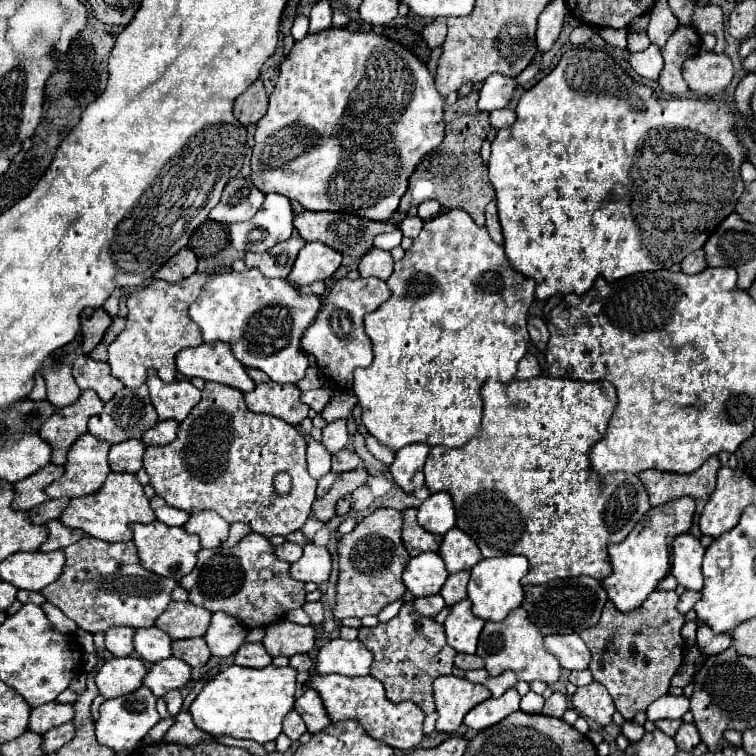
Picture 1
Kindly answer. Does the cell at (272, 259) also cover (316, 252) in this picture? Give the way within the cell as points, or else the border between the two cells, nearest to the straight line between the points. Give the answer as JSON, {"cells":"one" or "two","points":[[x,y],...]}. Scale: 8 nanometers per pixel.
{"cells":"two","points":[[286,279],[301,248],[306,243]]}

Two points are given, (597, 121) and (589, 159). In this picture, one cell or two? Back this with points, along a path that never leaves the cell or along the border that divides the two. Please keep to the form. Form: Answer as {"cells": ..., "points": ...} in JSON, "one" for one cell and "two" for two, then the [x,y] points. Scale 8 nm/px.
{"cells":"one","points":[[596,140]]}

